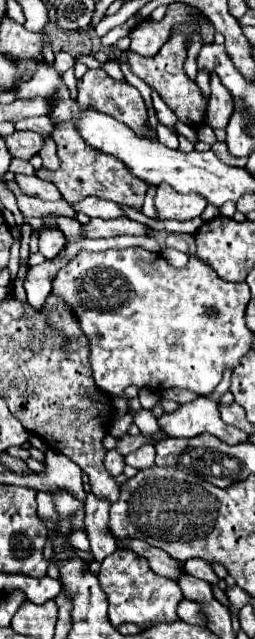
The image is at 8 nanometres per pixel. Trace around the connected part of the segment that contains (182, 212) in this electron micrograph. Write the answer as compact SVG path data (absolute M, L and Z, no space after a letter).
M165 183L157 187L157 195L155 195L157 217L155 219L159 221L165 221L165 219L187 221L187 219L199 217L205 207L207 207L207 201L201 199L201 195L181 195Z

